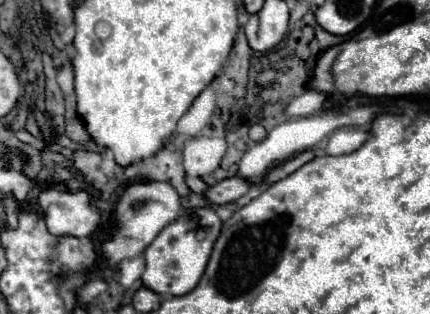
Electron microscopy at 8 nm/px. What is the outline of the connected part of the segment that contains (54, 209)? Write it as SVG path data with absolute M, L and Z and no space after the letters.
M45 188L39 194L37 208L53 236L87 238L99 224L99 212L85 190L59 192L55 188Z

